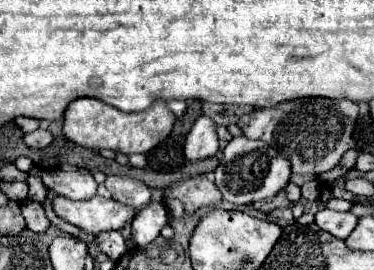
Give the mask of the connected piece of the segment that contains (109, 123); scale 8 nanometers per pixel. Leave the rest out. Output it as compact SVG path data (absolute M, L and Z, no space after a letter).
M80 97L74 99L66 113L64 113L64 135L66 139L82 145L82 147L90 147L90 149L112 149L112 151L120 151L120 153L148 153L150 149L154 149L158 143L162 143L172 127L176 123L176 115L166 107L164 99L154 101L152 107L138 111L138 113L124 113L116 107L110 107L106 103L102 103L100 99L90 99L90 97Z

